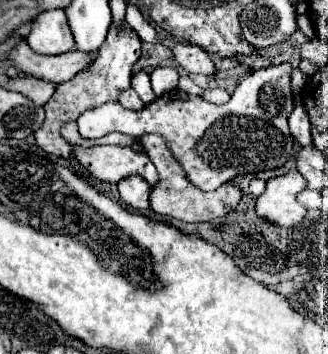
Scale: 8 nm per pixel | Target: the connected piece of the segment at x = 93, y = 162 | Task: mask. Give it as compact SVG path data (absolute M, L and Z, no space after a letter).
M72 146L72 154L96 178L110 184L118 184L122 178L132 174L140 174L150 186L158 182L158 172L150 162L148 154L134 152L132 148L126 146L94 146L94 148Z

